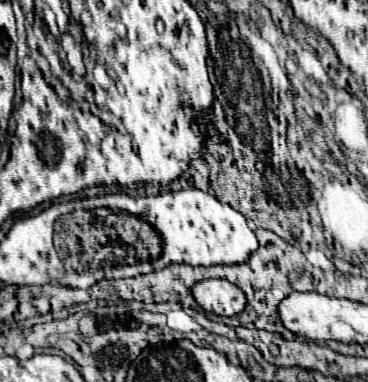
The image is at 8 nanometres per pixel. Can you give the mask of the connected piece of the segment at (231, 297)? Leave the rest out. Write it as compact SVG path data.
M228 279L200 281L200 285L192 287L192 295L206 311L212 311L216 315L234 317L246 309L244 291Z

